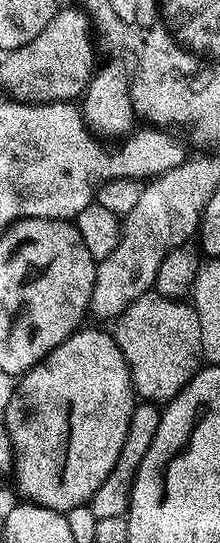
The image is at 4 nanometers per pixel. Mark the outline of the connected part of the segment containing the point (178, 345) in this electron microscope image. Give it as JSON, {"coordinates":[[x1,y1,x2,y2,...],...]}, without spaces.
{"coordinates":[[150,292,134,300,115,325,115,337,129,365,134,391,142,399,154,404,170,402,202,369,201,325,196,308,188,301]]}

